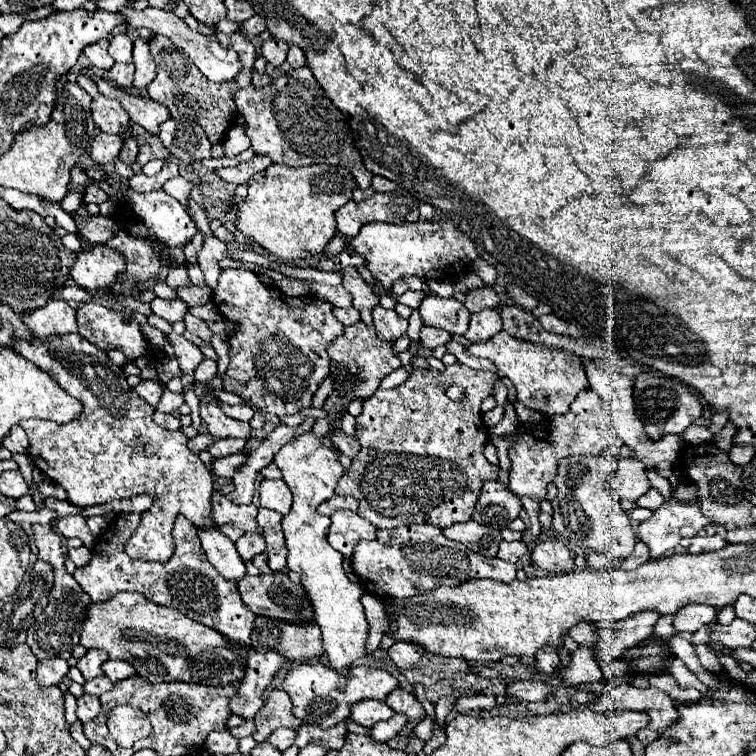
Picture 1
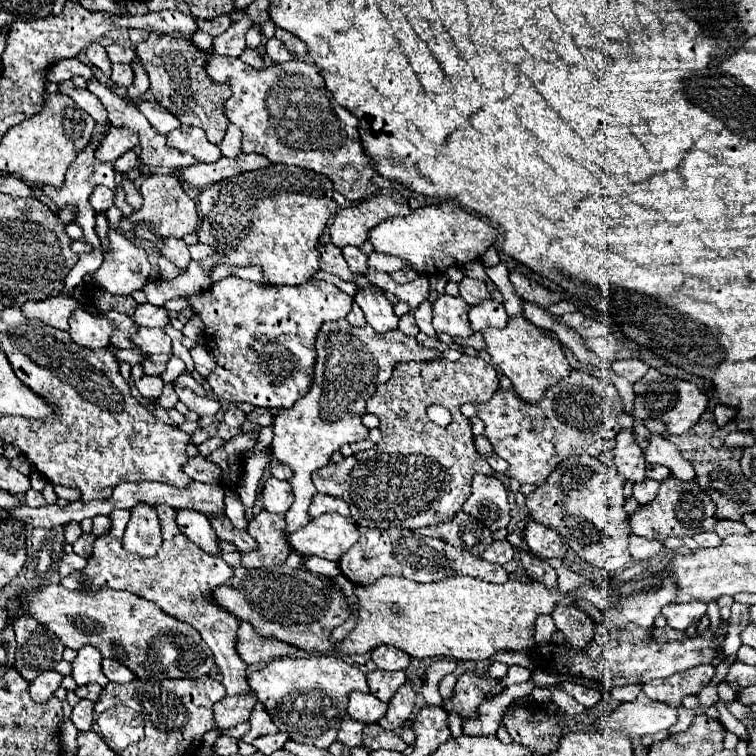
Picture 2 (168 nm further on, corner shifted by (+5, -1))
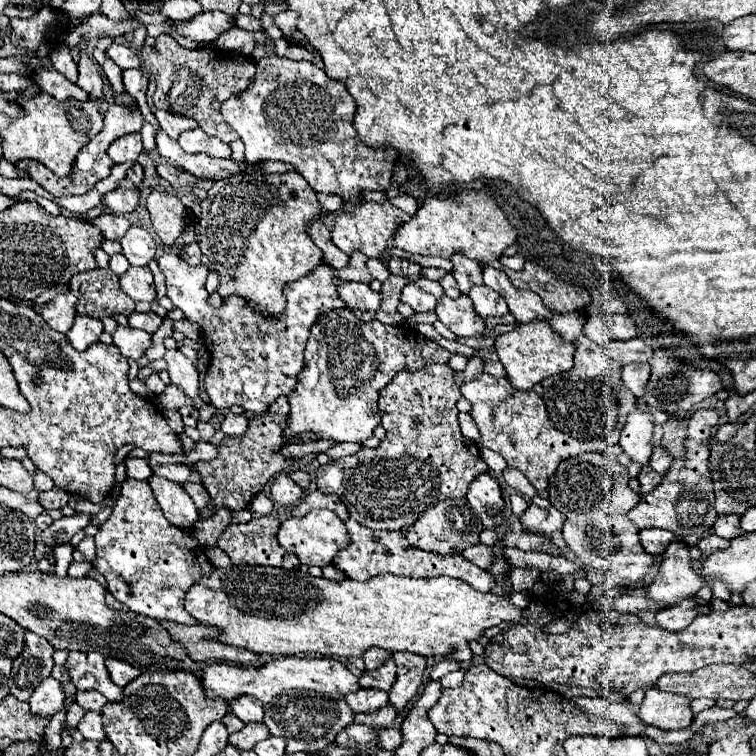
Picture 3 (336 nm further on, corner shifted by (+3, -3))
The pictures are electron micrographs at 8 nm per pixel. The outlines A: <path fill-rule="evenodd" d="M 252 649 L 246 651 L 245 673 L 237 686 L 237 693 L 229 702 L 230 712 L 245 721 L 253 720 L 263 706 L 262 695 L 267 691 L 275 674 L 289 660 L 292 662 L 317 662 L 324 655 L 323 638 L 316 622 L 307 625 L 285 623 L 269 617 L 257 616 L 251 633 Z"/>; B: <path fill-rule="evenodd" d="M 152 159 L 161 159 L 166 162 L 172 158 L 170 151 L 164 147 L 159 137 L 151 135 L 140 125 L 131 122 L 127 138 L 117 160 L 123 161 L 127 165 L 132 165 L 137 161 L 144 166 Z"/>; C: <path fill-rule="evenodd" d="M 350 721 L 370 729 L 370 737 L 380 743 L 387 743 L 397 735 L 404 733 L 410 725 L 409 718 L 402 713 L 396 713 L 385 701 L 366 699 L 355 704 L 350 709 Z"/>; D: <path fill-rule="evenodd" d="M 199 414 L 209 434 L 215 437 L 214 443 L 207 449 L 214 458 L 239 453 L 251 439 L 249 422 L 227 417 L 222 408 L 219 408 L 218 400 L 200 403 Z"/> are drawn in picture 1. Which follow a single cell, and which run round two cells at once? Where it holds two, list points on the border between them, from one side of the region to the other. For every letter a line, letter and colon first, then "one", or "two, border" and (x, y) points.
A: two, border (252, 650), (261, 653), (269, 651), (278, 652), (288, 660)
B: two, border (128, 135), (132, 135), (138, 145), (137, 160)
C: two, border (395, 712), (392, 716), (375, 722), (369, 728)
D: two, border (215, 440), (226, 437), (240, 437), (247, 440)

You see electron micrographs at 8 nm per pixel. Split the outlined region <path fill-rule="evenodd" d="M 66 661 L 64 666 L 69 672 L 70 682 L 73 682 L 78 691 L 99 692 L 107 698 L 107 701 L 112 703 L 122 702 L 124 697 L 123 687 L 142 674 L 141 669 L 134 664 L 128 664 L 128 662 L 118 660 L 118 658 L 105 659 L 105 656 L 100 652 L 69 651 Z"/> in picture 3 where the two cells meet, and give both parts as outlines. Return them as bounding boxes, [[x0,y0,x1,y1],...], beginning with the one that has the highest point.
[[65,651,123,703],[105,658,142,688]]

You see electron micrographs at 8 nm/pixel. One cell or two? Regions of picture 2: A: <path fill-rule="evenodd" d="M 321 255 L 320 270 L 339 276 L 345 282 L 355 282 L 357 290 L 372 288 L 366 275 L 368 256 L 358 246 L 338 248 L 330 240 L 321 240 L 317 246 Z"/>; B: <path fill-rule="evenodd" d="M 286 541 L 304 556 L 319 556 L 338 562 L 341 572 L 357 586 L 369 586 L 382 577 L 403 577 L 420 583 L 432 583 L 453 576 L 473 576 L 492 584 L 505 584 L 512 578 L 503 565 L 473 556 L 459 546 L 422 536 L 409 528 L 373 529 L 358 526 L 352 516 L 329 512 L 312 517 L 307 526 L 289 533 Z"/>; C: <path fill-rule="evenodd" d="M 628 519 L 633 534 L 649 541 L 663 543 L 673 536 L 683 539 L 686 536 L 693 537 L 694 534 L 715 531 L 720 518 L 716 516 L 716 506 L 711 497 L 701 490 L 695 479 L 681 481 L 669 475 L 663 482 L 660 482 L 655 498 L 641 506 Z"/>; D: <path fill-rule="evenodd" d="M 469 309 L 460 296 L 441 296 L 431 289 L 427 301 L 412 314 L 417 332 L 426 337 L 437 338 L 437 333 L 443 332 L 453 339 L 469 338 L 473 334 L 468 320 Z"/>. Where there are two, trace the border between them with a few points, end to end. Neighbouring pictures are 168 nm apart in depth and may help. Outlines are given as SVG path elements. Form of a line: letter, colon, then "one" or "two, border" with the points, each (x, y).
A: two, border (343, 249), (342, 252), (347, 259), (348, 266), (355, 272), (365, 273)
B: two, border (358, 526), (358, 539), (338, 561)
C: one
D: two, border (440, 295), (431, 304), (431, 325), (437, 332)

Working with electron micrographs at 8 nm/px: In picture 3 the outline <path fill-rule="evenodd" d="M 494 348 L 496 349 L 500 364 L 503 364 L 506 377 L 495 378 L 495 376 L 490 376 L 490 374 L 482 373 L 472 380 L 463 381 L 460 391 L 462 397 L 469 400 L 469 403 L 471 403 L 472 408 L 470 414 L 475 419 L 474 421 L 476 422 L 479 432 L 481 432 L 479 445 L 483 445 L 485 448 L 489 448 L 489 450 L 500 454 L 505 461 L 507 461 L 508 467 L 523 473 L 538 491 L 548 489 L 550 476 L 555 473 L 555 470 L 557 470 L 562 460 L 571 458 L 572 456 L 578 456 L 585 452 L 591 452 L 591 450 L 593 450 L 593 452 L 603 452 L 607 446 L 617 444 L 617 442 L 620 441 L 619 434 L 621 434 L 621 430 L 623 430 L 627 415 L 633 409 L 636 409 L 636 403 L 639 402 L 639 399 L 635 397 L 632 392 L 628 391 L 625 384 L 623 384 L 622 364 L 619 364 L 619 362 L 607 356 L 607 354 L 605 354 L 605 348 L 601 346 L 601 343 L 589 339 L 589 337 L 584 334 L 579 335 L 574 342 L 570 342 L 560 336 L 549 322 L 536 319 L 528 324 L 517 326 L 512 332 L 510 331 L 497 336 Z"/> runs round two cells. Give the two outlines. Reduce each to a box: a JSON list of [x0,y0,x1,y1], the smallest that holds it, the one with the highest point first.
[[494,319,576,391],[460,334,639,491]]

